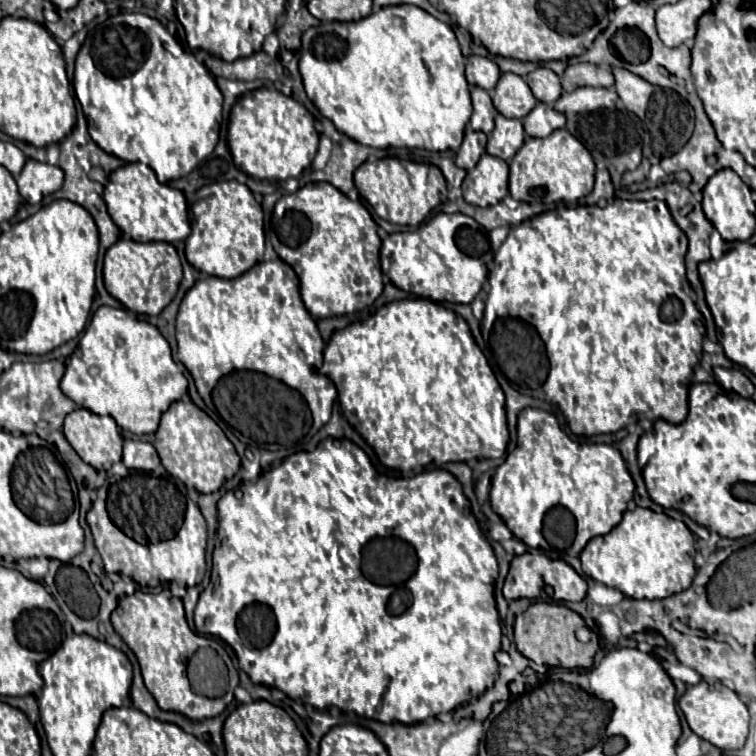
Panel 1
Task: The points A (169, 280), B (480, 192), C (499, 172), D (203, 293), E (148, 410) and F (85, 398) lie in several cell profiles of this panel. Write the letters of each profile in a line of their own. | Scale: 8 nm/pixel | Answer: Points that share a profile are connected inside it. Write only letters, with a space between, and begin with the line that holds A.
A
B C
D
E F

